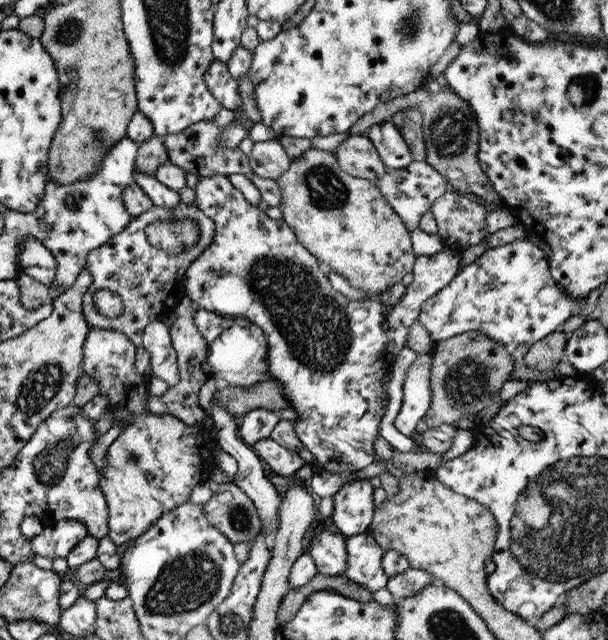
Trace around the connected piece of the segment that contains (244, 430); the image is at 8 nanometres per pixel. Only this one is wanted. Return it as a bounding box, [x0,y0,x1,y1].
[237,410,278,446]

